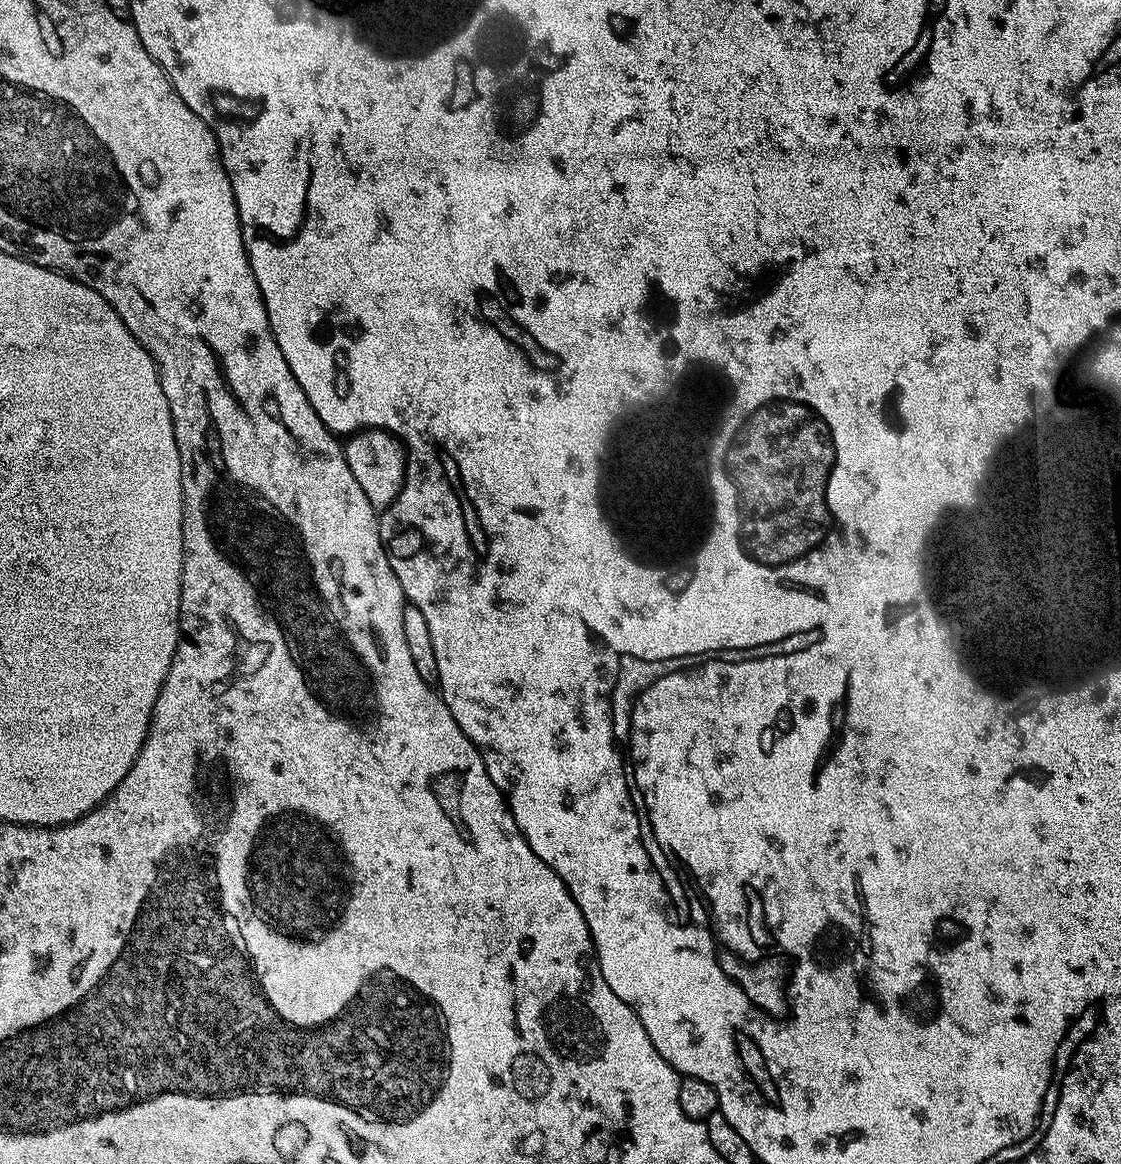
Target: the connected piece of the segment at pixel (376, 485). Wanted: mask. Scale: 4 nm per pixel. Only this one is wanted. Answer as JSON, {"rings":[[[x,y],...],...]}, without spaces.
{"rings":[[[399,424],[393,427],[362,428],[343,441],[344,457],[350,466],[350,474],[354,474],[358,486],[362,486],[362,494],[370,498],[372,507],[377,510],[383,510],[392,504],[404,485],[406,470],[410,466],[408,445],[413,439],[406,429]]]}

